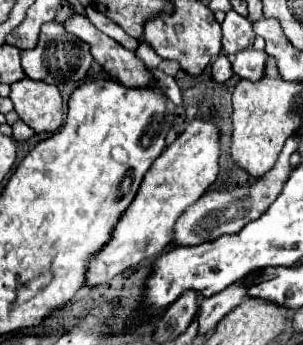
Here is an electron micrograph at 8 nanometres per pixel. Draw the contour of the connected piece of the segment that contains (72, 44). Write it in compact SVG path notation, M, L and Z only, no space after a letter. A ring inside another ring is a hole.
M47 22L41 28L39 44L33 50L23 50L21 52L21 66L25 74L33 80L43 80L51 84L65 84L65 82L79 82L87 76L87 70L93 62L93 56L89 52L89 46L69 34L63 24L59 22Z

